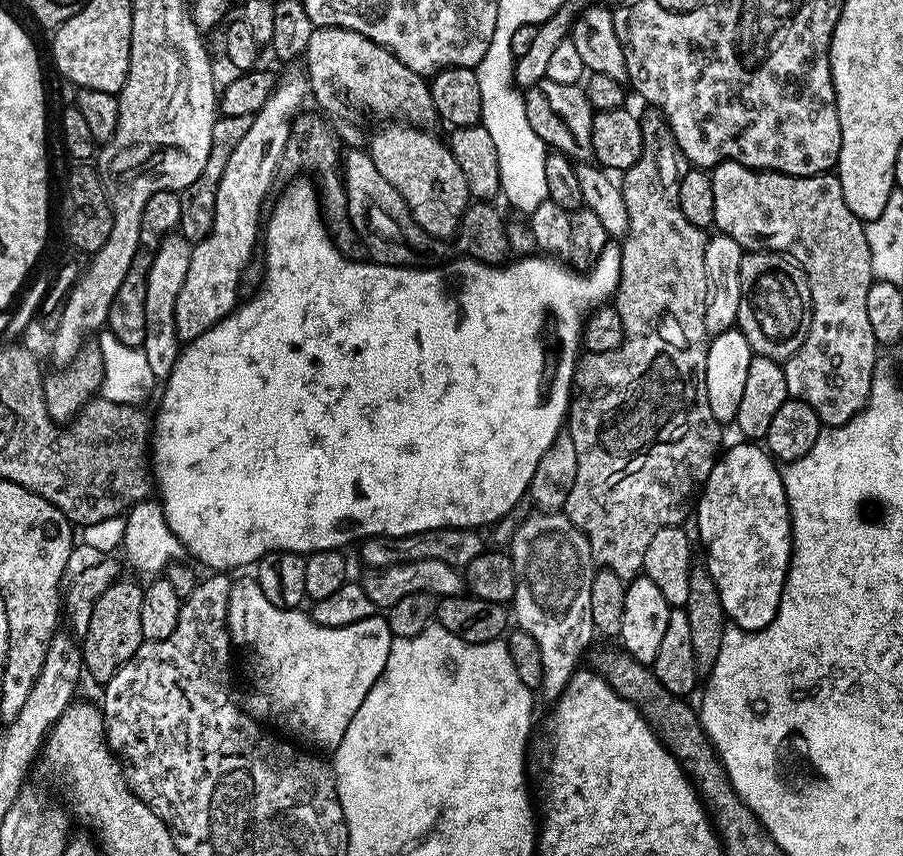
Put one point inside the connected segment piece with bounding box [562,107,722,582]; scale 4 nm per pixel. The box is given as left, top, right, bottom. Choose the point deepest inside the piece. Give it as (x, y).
(646, 439)

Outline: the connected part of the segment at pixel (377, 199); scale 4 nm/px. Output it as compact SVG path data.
M352 150L348 154L349 156L344 160L344 184L342 184L342 191L348 196L349 202L347 219L350 221L352 229L362 238L367 255L375 263L420 266L425 261L440 262L453 255L451 243L438 240L436 237L424 233L416 225L412 219L411 205L408 205L402 196L398 194L398 190L394 190L394 186L390 186L390 182L386 182L386 178L382 178L382 174L378 174L378 166L374 166L372 157L367 151Z

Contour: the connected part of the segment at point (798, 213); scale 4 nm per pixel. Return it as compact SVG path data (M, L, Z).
M724 160L710 172L714 186L714 225L723 235L734 238L738 246L753 252L778 252L800 265L812 295L812 321L808 337L796 355L783 361L786 390L793 400L806 402L820 416L821 425L837 428L854 418L866 406L872 377L878 371L878 345L866 315L866 294L874 279L870 270L870 246L866 246L864 224L846 206L840 177L787 176L781 172L762 172L733 160Z

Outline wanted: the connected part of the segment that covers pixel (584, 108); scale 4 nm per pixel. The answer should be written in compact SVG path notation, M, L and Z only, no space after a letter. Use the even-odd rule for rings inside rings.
M547 78L539 80L534 86L530 86L523 93L526 106L526 118L530 118L530 127L538 138L549 149L563 152L573 162L588 162L593 159L592 154L592 118L594 109L586 98L583 87L580 84L567 84L566 82L554 82Z

